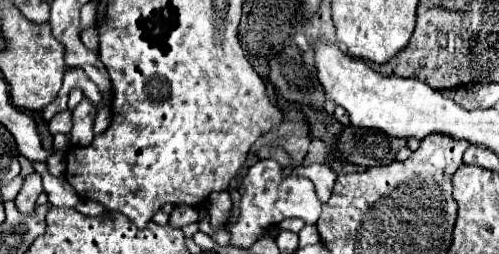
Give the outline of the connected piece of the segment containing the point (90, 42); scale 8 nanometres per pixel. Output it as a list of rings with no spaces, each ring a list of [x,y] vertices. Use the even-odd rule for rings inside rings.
[[[94,26],[88,28],[88,30],[84,30],[84,34],[82,34],[80,38],[82,38],[82,44],[84,44],[86,48],[90,48],[90,50],[98,50],[98,32],[96,32]]]

